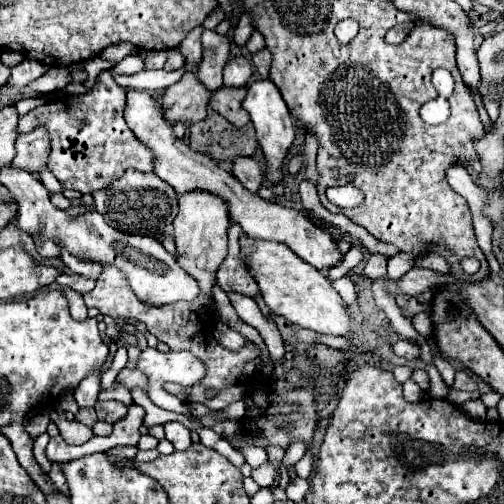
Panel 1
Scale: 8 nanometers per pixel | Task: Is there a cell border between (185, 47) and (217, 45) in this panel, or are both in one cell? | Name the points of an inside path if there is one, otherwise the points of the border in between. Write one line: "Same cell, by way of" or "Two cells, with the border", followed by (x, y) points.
Two cells, with the border (198, 64), (201, 63), (201, 59), (203, 59), (204, 49), (201, 37), (206, 28)

